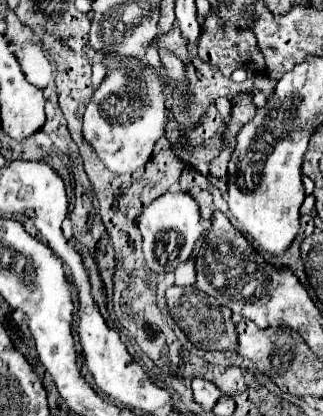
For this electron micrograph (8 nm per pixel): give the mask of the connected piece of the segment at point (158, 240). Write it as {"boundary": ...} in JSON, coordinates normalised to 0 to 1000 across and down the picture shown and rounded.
{"boundary":[[[508,464],[489,478],[477,478],[433,517],[427,546],[446,575],[446,623],[458,642],[489,661],[514,661],[539,651],[557,632],[582,627],[601,603],[601,584],[632,560],[613,493],[582,464]]]}

